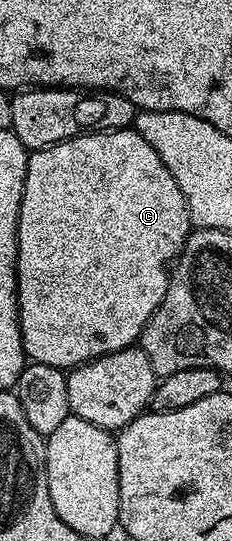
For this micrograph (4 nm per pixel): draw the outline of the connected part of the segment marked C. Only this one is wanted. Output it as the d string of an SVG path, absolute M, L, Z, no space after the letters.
M134 128L126 130L108 130L97 134L82 134L76 138L70 138L64 142L53 144L44 150L33 150L27 155L27 171L25 172L25 188L21 196L21 212L19 213L19 223L17 224L17 288L19 289L19 327L21 328L21 340L23 341L23 353L31 362L40 362L41 364L49 364L53 368L64 372L70 371L76 366L80 366L82 362L88 362L94 358L100 358L106 354L112 354L118 350L124 350L127 346L136 345L139 337L143 334L145 324L153 316L153 312L161 304L161 300L167 291L167 280L169 277L169 267L179 256L179 250L185 244L188 234L193 229L193 223L189 216L189 208L185 204L185 196L181 196L181 188L177 188L177 180L173 180L169 168L165 168L165 164L161 160L161 156L157 156L157 152L153 152L153 148L145 139L142 138Z

